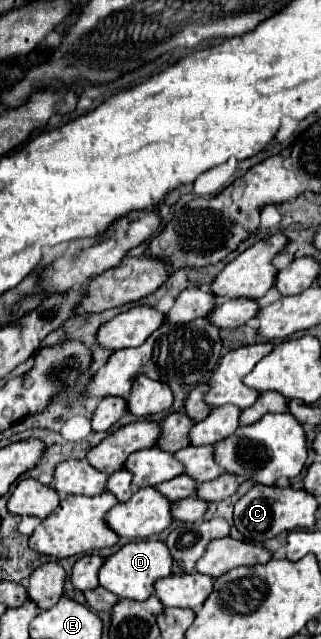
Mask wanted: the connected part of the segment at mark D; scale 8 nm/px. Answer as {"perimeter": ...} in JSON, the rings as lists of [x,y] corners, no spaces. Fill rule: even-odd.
{"perimeter":[[[137,540],[129,542],[119,552],[109,556],[99,572],[99,584],[107,588],[109,592],[117,594],[119,598],[131,598],[131,600],[147,600],[153,594],[153,584],[171,574],[173,558],[165,542],[159,540]]]}

